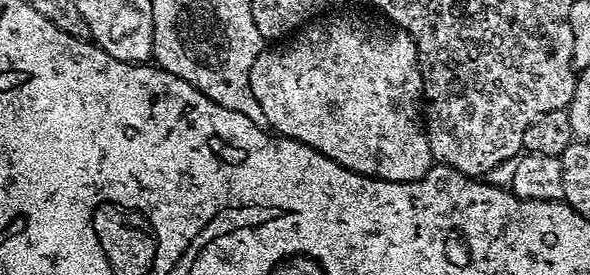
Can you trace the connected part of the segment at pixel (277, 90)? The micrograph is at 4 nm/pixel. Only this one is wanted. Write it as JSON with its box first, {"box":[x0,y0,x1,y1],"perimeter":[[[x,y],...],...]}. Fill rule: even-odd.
{"box":[250,19,434,181],"perimeter":[[[357,19],[345,25],[317,24],[316,29],[308,29],[308,33],[296,37],[292,45],[284,45],[284,49],[275,49],[272,53],[261,49],[250,71],[254,99],[258,99],[258,107],[262,107],[265,122],[279,136],[306,143],[314,147],[314,151],[334,159],[334,163],[367,177],[417,181],[433,168],[434,158],[422,124],[424,76],[420,73],[416,44],[406,31],[387,33],[362,22]]]}

